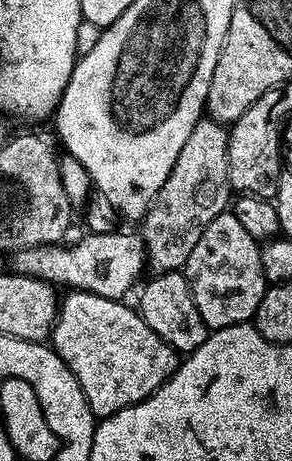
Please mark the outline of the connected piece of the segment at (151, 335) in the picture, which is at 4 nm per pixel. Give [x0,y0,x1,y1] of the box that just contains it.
[52,290,180,416]

